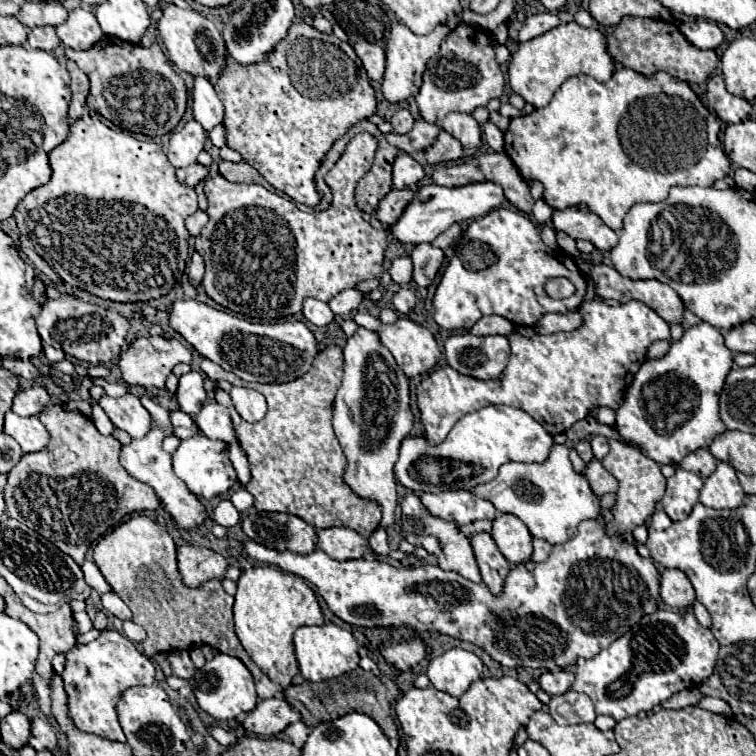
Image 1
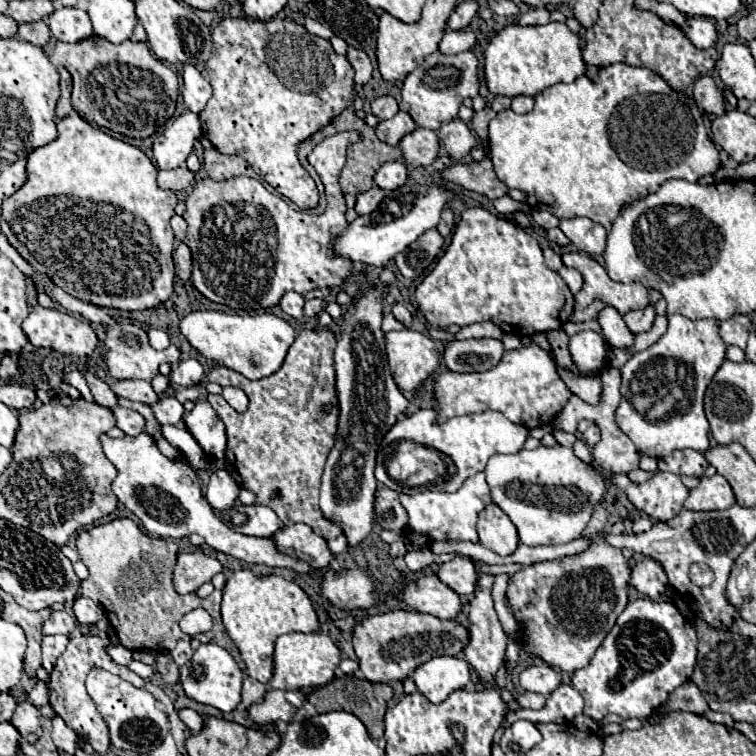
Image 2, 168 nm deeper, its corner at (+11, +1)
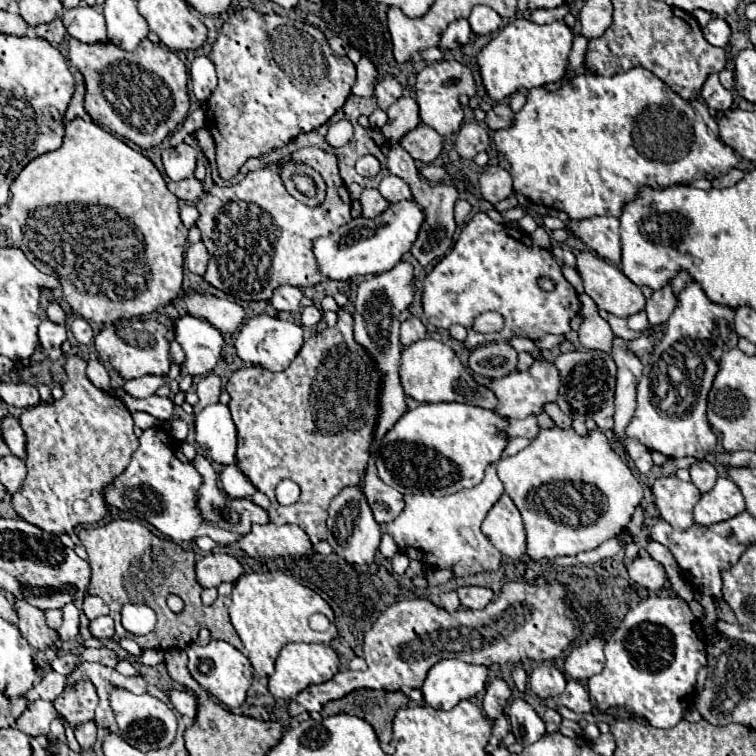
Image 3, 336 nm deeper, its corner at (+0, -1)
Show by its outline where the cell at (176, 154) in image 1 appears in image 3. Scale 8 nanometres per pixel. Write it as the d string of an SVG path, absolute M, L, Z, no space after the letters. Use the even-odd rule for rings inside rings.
M185 143L163 151L163 169L171 181L183 181L193 177L195 161L197 161L195 149Z

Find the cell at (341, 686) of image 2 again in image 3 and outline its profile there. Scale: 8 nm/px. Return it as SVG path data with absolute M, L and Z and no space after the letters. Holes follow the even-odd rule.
M357 689L337 701L329 701L323 705L325 715L349 713L365 719L377 733L381 743L391 741L391 721L395 711L387 705L383 691L373 689Z

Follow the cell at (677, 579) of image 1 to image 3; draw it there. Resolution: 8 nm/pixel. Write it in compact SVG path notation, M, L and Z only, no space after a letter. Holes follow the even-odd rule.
M639 555L637 559L633 559L627 565L627 573L635 583L639 583L641 587L645 587L649 591L661 591L667 585L663 565L657 563L649 555Z

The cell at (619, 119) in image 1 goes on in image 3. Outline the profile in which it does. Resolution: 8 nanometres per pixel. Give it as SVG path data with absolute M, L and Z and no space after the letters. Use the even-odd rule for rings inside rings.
M633 67L631 71L625 71L625 73L619 73L619 75L613 75L613 77L601 77L601 75L591 75L591 73L575 75L565 85L561 85L557 91L547 91L545 87L529 91L527 103L517 113L515 125L509 127L509 129L497 131L493 135L493 141L495 141L497 151L511 163L511 171L509 173L513 177L515 191L525 195L535 205L545 205L545 207L553 207L553 209L565 211L573 221L589 219L589 217L595 217L595 215L613 215L613 217L619 217L619 211L623 211L623 203L627 203L627 199L635 199L635 191L639 191L639 187L643 187L643 185L645 187L669 187L669 185L679 185L679 183L687 185L693 179L709 179L711 181L711 179L715 179L715 177L719 177L723 173L729 173L739 163L735 151L731 147L727 147L719 139L717 129L711 123L711 119L707 115L703 115L703 111L695 111L691 107L691 103L683 101L661 79L657 79L655 75L651 75L651 71L647 71L643 67ZM693 115L705 123L703 131L707 131L707 133L699 133L699 143L697 143L697 133L693 131Z

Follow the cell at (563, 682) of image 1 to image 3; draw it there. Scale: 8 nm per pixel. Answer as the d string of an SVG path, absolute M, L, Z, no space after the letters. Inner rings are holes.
M535 667L529 675L529 687L539 697L559 697L565 687L565 677L557 667Z

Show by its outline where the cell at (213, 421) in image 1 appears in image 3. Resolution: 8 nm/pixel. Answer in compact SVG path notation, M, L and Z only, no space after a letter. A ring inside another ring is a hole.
M207 405L195 417L195 441L209 459L223 465L235 463L237 429L227 405Z

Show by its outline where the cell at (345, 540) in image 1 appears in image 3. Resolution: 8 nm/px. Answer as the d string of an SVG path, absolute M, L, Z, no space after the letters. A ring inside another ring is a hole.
M251 525L251 531L231 545L233 549L245 551L249 557L287 557L287 555L309 555L313 543L295 525Z

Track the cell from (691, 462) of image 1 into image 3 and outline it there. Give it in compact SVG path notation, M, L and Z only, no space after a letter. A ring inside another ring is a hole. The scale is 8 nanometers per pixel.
M697 461L695 465L691 465L691 483L701 491L707 493L711 491L711 487L717 481L717 471L711 463L707 461Z

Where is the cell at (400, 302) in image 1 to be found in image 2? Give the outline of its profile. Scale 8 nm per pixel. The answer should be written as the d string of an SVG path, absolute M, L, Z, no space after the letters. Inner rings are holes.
M394 303L394 305L392 305L392 315L394 315L400 323L404 323L406 327L410 327L410 323L412 323L412 315L410 315L410 311L408 311L402 303Z

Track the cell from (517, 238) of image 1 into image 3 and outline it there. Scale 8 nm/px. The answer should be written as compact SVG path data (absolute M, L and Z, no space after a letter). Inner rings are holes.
M477 213L461 229L459 239L455 241L453 249L423 279L423 311L425 311L425 317L435 327L447 329L453 323L459 323L459 325L467 327L469 335L465 339L465 347L467 349L475 349L475 347L479 347L483 343L509 341L513 337L529 337L533 341L539 341L547 333L563 333L563 335L567 335L571 331L571 327L569 327L571 317L575 317L579 313L579 299L577 299L575 289L563 277L561 265L555 261L555 257L547 249L541 249L535 243L531 243L527 233L511 229L507 225L501 225L501 223L495 223L485 213ZM543 275L547 275L547 277L557 281L555 291L543 291L539 287L537 281ZM485 311L499 311L505 317L505 327L499 333L481 335L481 333L475 333L471 329L473 327L473 319L479 313L485 313Z

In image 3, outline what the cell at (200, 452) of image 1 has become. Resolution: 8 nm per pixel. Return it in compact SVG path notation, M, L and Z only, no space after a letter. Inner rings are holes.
M125 395L125 397L123 397L123 403L127 405L127 409L129 409L131 413L135 413L135 411L147 411L147 413L155 415L155 417L161 419L161 421L169 421L169 419L173 417L173 403L171 403L171 399L167 399L167 397L151 395L151 397L147 397L147 399L133 399L133 397Z

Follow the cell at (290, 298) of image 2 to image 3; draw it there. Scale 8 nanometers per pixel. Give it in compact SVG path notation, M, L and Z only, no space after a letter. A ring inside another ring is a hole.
M279 285L277 289L273 289L273 297L269 299L269 303L277 309L277 311L287 311L287 313L299 313L299 301L301 301L301 291L293 285Z

